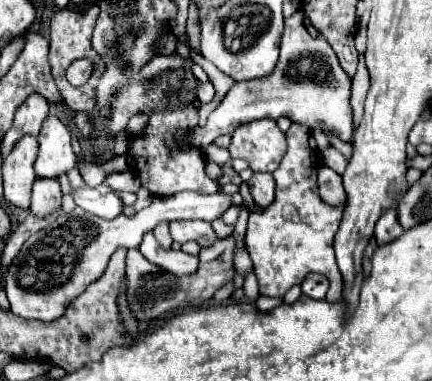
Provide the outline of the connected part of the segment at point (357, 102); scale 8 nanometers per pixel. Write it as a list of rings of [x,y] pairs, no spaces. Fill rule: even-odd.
[[[359,54],[359,68],[357,68],[357,74],[353,76],[353,96],[351,96],[355,126],[363,116],[363,102],[365,102],[367,90],[369,90],[369,72],[367,72],[367,66],[365,66],[365,56]]]

